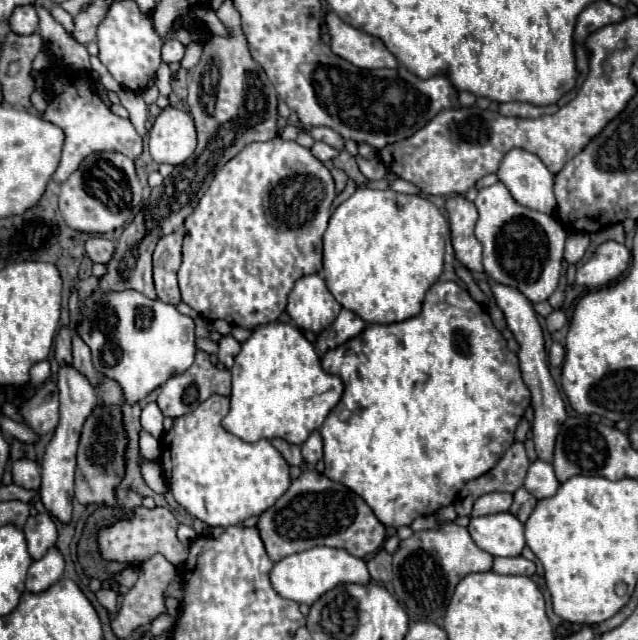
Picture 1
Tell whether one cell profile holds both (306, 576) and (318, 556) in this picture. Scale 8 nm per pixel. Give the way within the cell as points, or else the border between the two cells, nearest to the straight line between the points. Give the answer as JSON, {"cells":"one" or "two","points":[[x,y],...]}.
{"cells":"one","points":[[315,563]]}

